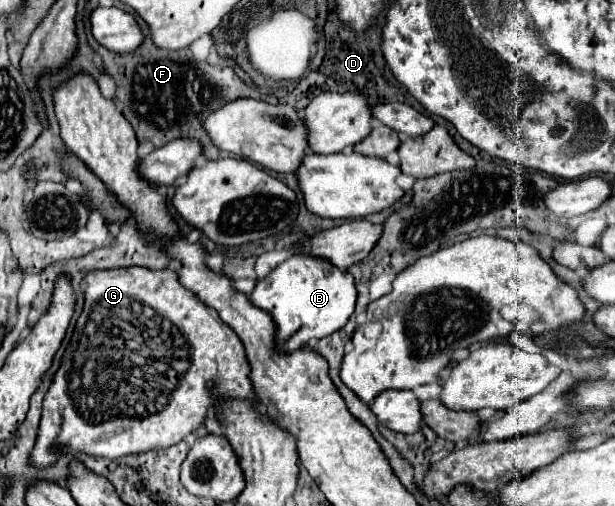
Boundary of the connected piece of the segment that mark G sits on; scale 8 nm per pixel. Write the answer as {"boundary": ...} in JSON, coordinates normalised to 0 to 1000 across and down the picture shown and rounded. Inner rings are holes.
{"boundary":[[[234,528],[150,536],[137,547],[137,559],[137,611],[101,702],[98,729],[85,745],[85,765],[72,785],[65,852],[55,891],[49,895],[52,923],[75,927],[88,919],[98,895],[81,891],[189,907],[215,895],[270,887],[328,844],[354,792],[367,785],[416,792],[393,674],[354,626],[351,611],[338,607],[319,579],[293,563],[280,536],[244,536]],[[211,619],[254,623],[250,630],[211,630]],[[338,757],[348,757],[348,765],[341,769]]]}

